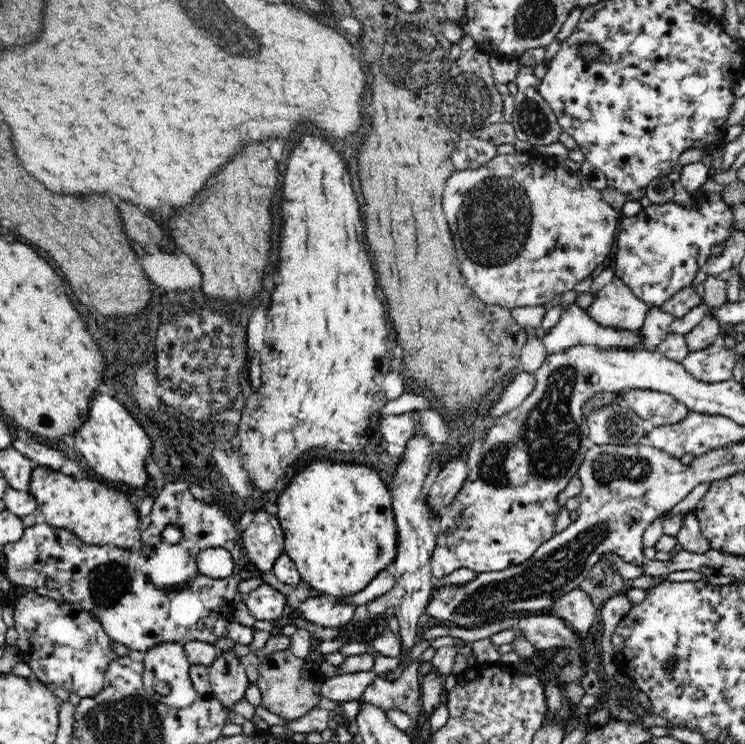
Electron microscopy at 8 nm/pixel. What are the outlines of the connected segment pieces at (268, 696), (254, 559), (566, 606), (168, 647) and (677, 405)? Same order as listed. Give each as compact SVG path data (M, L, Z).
M291 649L267 654L258 667L256 682L261 694L261 706L287 721L296 720L318 706L322 698L320 688L325 677L315 660L298 658Z
M258 510L248 528L241 532L243 550L255 571L272 571L276 559L284 553L285 536L276 519L277 516Z
M580 587L559 597L552 606L554 607L554 615L563 619L580 638L583 638L596 622L599 610L592 603L592 597Z
M163 642L147 650L143 662L143 685L146 691L158 702L181 709L190 706L197 697L189 677L190 662L184 652L184 645L179 642Z
M628 390L620 397L644 420L657 426L671 425L685 419L690 411L671 394L656 390Z

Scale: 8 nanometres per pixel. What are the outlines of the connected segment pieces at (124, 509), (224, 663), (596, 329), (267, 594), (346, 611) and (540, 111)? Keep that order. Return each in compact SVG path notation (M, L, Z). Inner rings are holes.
M38 466L33 470L29 493L36 498L49 526L64 528L87 545L118 546L142 552L142 527L133 494L116 489L92 474L66 475Z
M218 651L216 660L208 666L209 681L216 699L224 708L232 706L243 698L250 684L240 658L232 651Z
M563 304L561 317L554 327L542 338L548 354L570 348L574 345L596 345L600 349L616 347L634 349L641 343L637 331L619 330L600 326L590 318L586 309L573 304Z
M262 583L256 590L250 592L244 599L249 613L256 620L271 620L276 623L284 621L286 609L286 596L280 591Z
M329 595L308 597L298 606L299 615L322 628L339 628L348 625L355 610L352 604L336 603Z
M521 65L513 82L518 92L511 123L518 140L530 142L532 146L558 142L561 126L556 114L539 92L540 80L534 75L533 68Z

